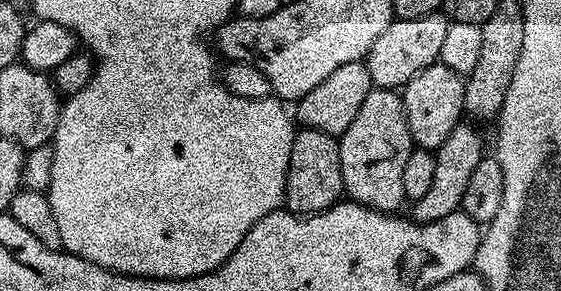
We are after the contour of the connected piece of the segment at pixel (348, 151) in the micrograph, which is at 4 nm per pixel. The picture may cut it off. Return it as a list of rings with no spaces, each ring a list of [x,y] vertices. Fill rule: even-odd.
[[[372,87],[338,143],[344,194],[359,205],[394,214],[405,201],[405,162],[413,148],[402,96],[394,89]]]

